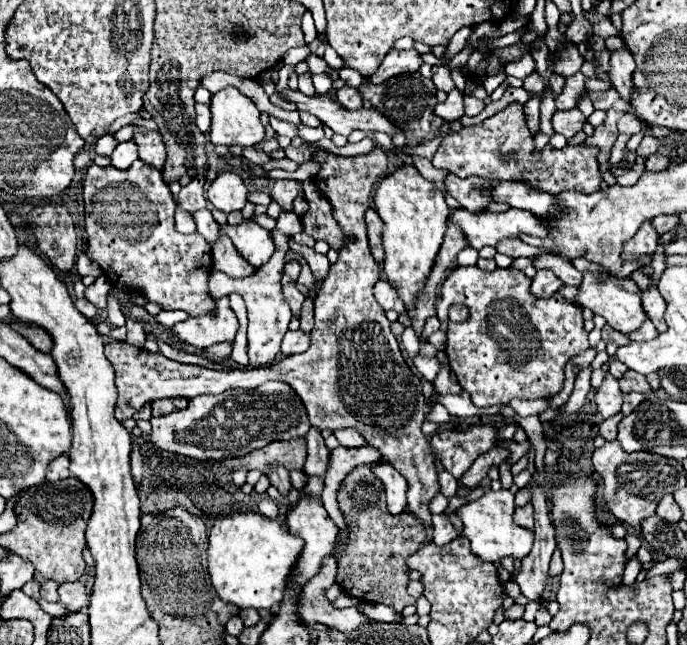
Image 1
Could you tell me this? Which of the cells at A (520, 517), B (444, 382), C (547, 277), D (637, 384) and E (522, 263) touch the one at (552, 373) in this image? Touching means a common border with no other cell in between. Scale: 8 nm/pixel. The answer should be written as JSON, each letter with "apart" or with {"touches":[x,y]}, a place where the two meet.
{"A":"apart","B":{"touches":[452,370]},"C":{"touches":[537,296]},"D":"apart","E":{"touches":[522,272]}}

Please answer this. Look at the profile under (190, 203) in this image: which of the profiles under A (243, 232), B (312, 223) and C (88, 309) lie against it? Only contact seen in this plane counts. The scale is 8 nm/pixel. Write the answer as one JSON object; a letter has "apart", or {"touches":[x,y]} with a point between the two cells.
{"A":"apart","B":"apart","C":"apart"}

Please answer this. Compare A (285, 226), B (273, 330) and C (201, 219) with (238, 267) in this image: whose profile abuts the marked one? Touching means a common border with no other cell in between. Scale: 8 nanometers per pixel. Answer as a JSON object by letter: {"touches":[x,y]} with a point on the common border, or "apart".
{"A":"apart","B":{"touches":[233,276]},"C":{"touches":[217,238]}}

